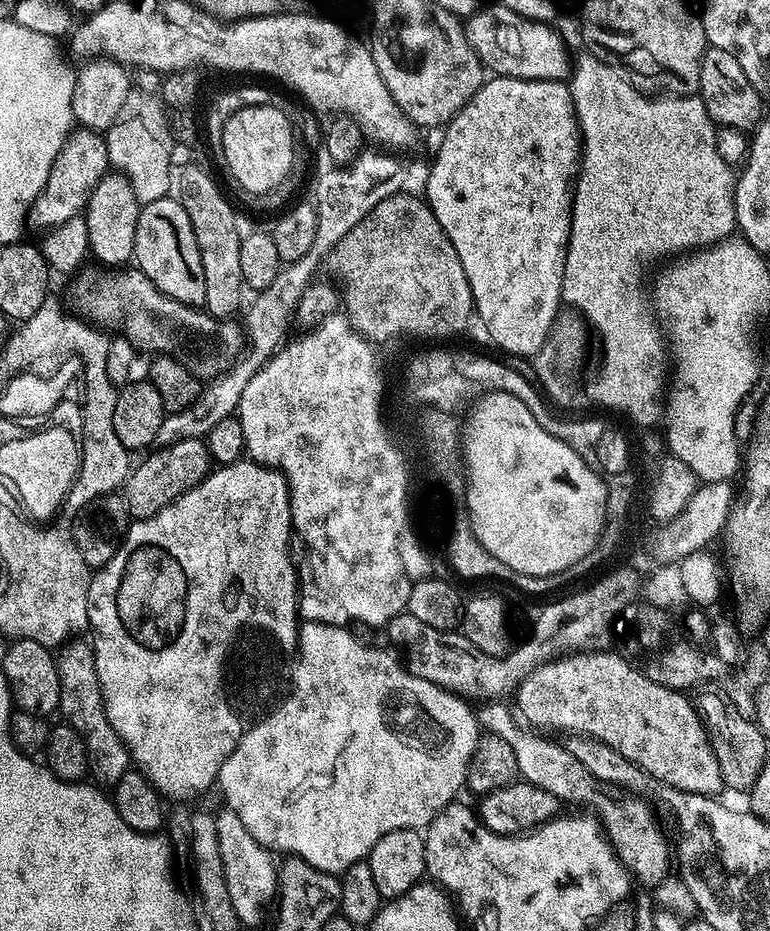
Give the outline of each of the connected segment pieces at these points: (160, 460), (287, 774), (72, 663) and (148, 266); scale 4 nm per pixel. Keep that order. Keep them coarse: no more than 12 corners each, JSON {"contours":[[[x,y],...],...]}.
{"contours":[[[204,440],[160,448],[131,469],[122,499],[145,520],[207,478]],[[347,627],[226,758],[264,849],[342,874],[465,787],[477,713]],[[92,645],[55,653],[63,723],[84,739],[91,775],[113,786],[130,757],[104,714]],[[171,196],[139,209],[135,267],[200,306],[206,274],[190,217]]]}

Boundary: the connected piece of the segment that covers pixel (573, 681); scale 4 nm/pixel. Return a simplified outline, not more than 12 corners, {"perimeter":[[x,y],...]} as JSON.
{"perimeter":[[619,651],[565,655],[516,692],[523,716],[614,746],[715,797],[718,758],[683,691]]}

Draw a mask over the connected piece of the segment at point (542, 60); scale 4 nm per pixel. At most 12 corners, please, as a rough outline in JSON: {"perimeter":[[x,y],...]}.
{"perimeter":[[503,2],[477,9],[468,44],[493,75],[571,77],[561,36]]}

